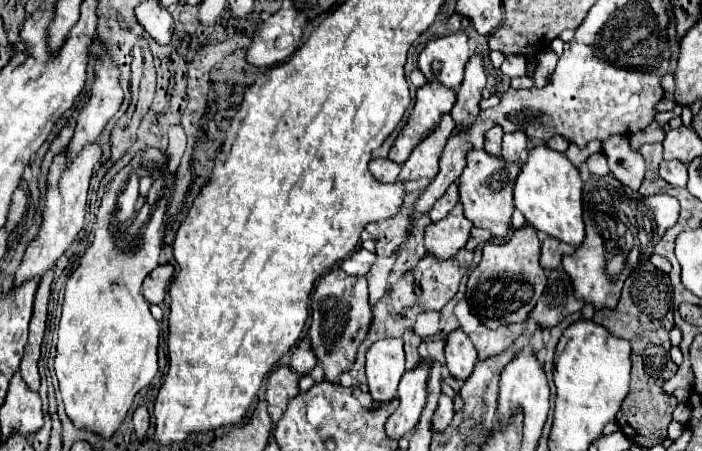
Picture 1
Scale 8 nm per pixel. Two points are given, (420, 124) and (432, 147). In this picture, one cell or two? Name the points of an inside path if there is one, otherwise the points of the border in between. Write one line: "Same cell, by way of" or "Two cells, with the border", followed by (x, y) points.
Two cells, with the border (408, 160), (412, 151), (419, 144), (422, 144), (422, 141), (425, 141), (426, 137), (429, 137), (434, 129), (438, 128), (442, 115), (446, 113)

